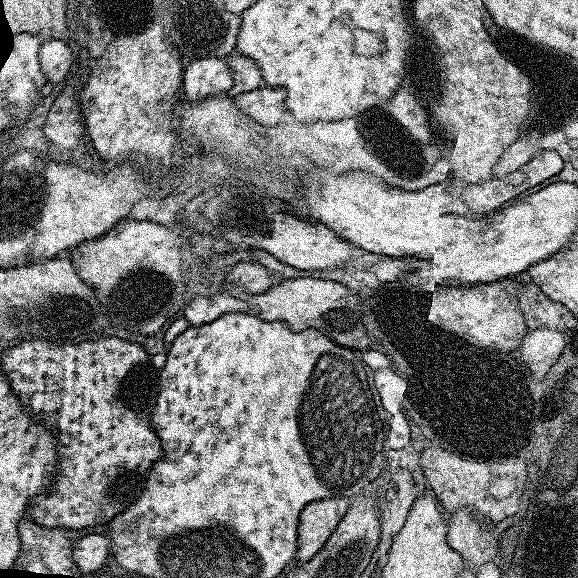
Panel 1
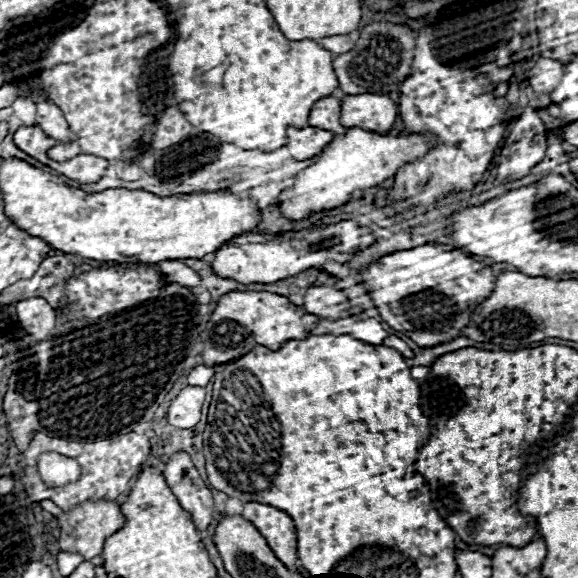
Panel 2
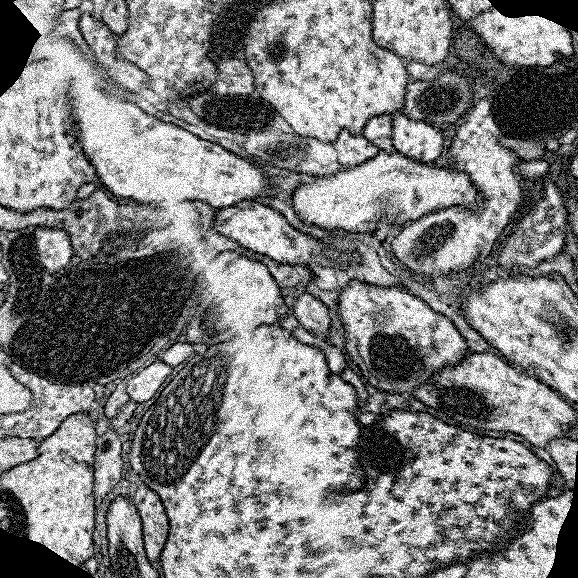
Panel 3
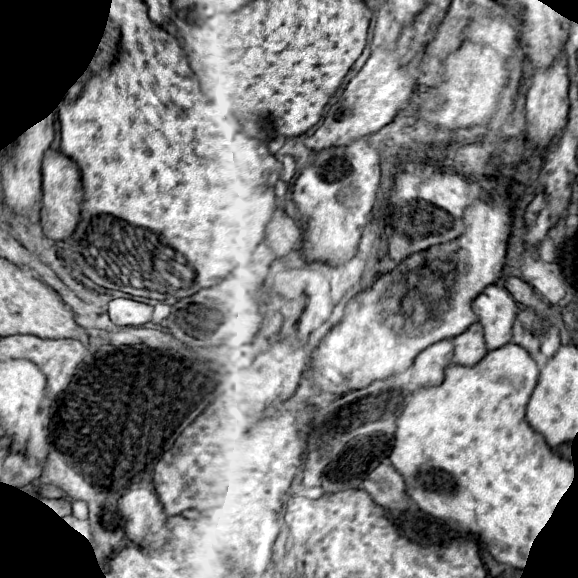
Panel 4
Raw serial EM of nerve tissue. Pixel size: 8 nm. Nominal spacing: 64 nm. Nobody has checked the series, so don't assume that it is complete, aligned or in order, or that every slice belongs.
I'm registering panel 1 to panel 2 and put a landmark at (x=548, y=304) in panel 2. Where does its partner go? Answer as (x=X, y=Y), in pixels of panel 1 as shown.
(x=33, y=295)

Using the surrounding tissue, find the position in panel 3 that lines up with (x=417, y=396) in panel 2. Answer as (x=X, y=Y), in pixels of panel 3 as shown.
(x=353, y=440)

